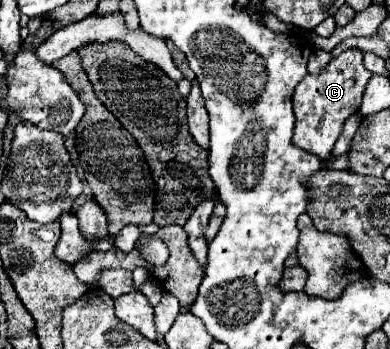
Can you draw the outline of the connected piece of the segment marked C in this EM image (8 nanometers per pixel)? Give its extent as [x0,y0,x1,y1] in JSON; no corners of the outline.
[292,48,372,160]

